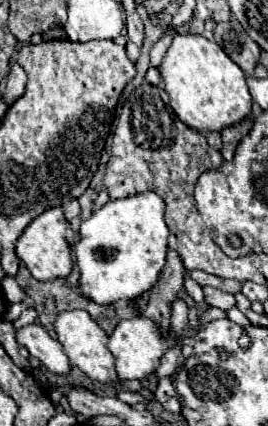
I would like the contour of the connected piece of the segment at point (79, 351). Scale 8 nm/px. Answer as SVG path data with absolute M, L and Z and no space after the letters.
M63 311L55 317L53 323L57 331L57 341L61 343L63 351L67 353L71 365L77 365L83 373L87 373L91 379L107 383L117 381L117 375L113 371L113 353L107 349L107 333L95 323L87 311Z

